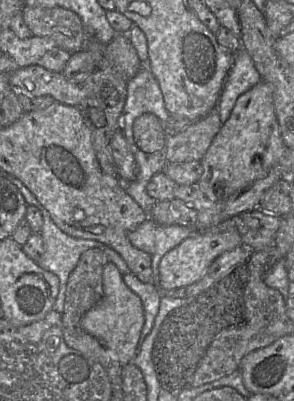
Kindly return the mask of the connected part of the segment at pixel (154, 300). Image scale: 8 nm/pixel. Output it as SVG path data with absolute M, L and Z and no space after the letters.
M122 274L124 283L132 290L141 300L144 310L145 323L142 329L141 342L151 332L155 318L159 312L160 300L163 296L153 283L144 283L136 278L133 274Z

